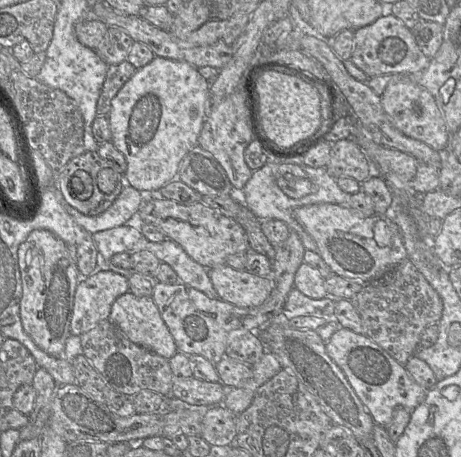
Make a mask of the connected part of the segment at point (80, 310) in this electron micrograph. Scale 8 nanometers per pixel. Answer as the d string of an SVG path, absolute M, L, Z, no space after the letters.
M101 266L88 277L82 277L76 287L74 296L70 333L80 336L99 322L108 320L113 302L128 291L128 279L107 269L105 266Z

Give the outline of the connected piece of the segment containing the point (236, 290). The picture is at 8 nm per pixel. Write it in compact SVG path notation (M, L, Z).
M226 264L208 269L208 275L219 299L239 308L262 305L270 295L270 277L259 277Z

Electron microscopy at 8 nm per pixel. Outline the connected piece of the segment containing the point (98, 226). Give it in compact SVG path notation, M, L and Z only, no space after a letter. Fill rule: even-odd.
M126 185L119 194L119 196L116 198L116 200L113 202L113 204L106 211L97 216L86 216L76 210L74 207L67 204L66 202L64 203L64 207L77 224L79 224L87 232L94 234L99 231L111 229L117 226L124 225L126 223L132 223L134 221L137 221L137 212L140 209L141 205L148 196L153 195L157 194L142 193L141 191L133 188L132 186Z

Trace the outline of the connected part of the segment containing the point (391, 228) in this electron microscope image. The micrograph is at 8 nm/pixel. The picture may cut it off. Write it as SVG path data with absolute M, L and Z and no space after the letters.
M318 203L295 208L293 216L315 241L323 261L341 277L366 283L407 259L399 227L385 214L365 216L348 206Z

